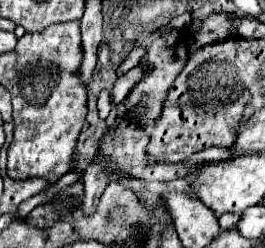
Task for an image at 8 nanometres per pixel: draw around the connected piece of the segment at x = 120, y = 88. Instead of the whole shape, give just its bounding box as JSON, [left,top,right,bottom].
[112,67,142,103]

